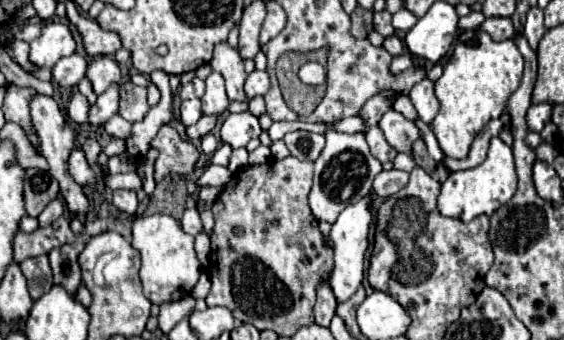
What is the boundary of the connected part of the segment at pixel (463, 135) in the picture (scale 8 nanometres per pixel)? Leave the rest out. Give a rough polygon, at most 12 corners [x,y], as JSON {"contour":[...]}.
{"contour":[[466,30],[436,80],[432,130],[462,160],[506,110],[524,58]]}

